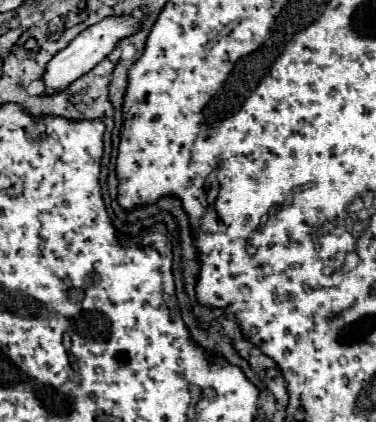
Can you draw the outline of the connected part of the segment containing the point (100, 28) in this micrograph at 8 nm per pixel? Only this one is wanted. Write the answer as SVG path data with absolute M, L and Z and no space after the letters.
M108 17L92 27L88 27L86 31L82 31L74 41L68 43L68 47L64 47L62 51L58 51L46 65L44 73L42 73L42 85L44 85L44 95L50 97L54 93L60 93L64 89L68 89L70 83L74 83L78 77L82 77L84 73L92 71L112 49L114 45L122 39L128 37L132 33L136 33L140 29L142 19L132 19L132 17Z

